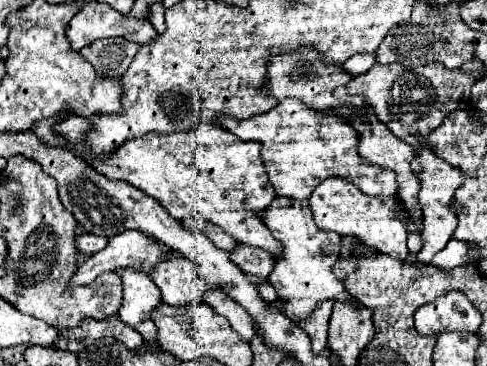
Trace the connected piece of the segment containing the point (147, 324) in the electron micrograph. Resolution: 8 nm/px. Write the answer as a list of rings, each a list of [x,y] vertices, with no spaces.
[[[123,270],[123,304],[119,316],[125,324],[131,324],[143,336],[147,346],[157,344],[157,328],[151,320],[151,310],[159,306],[161,294],[155,282],[137,270]]]

